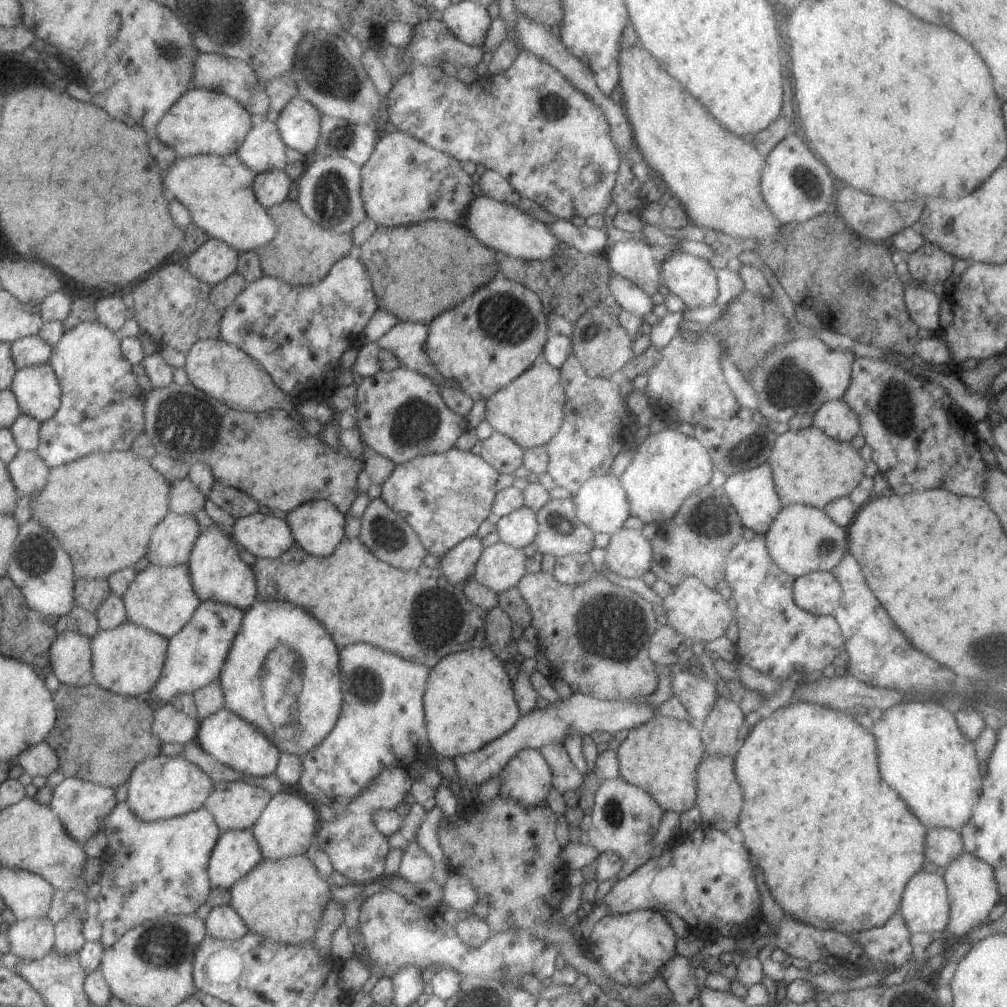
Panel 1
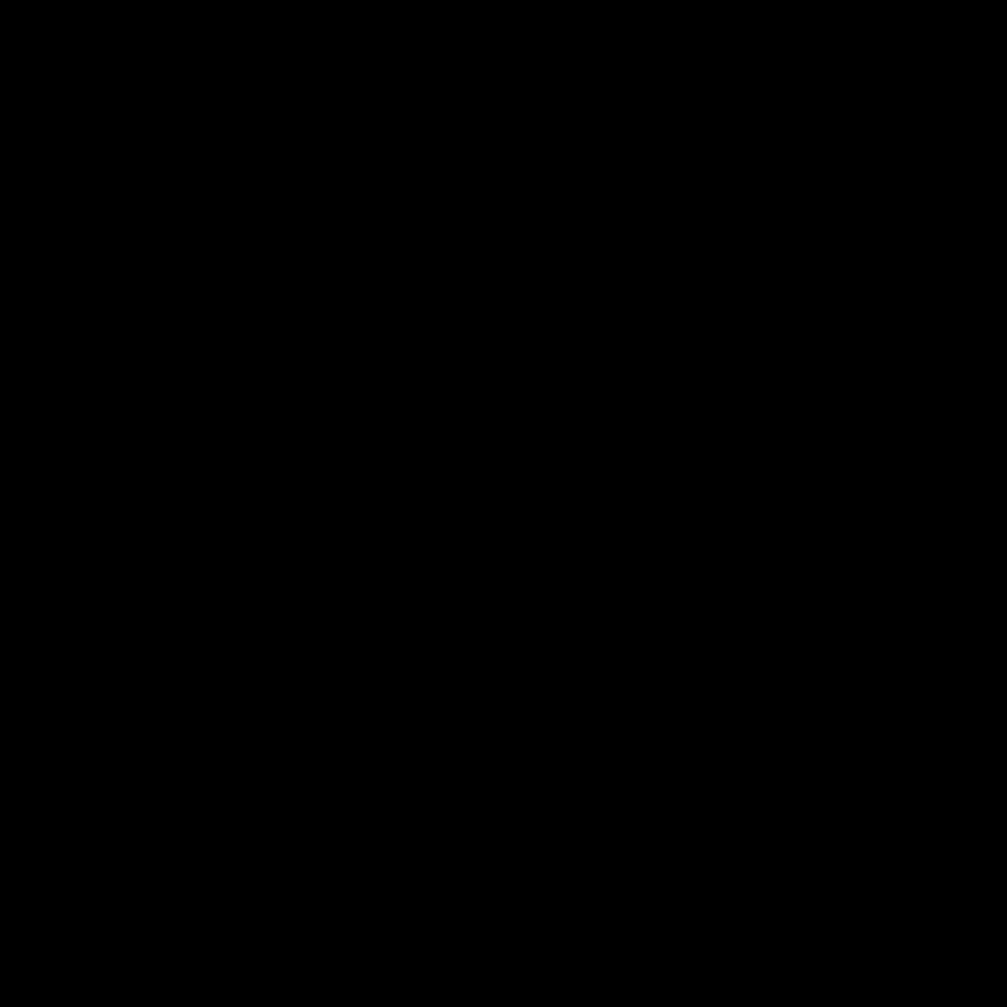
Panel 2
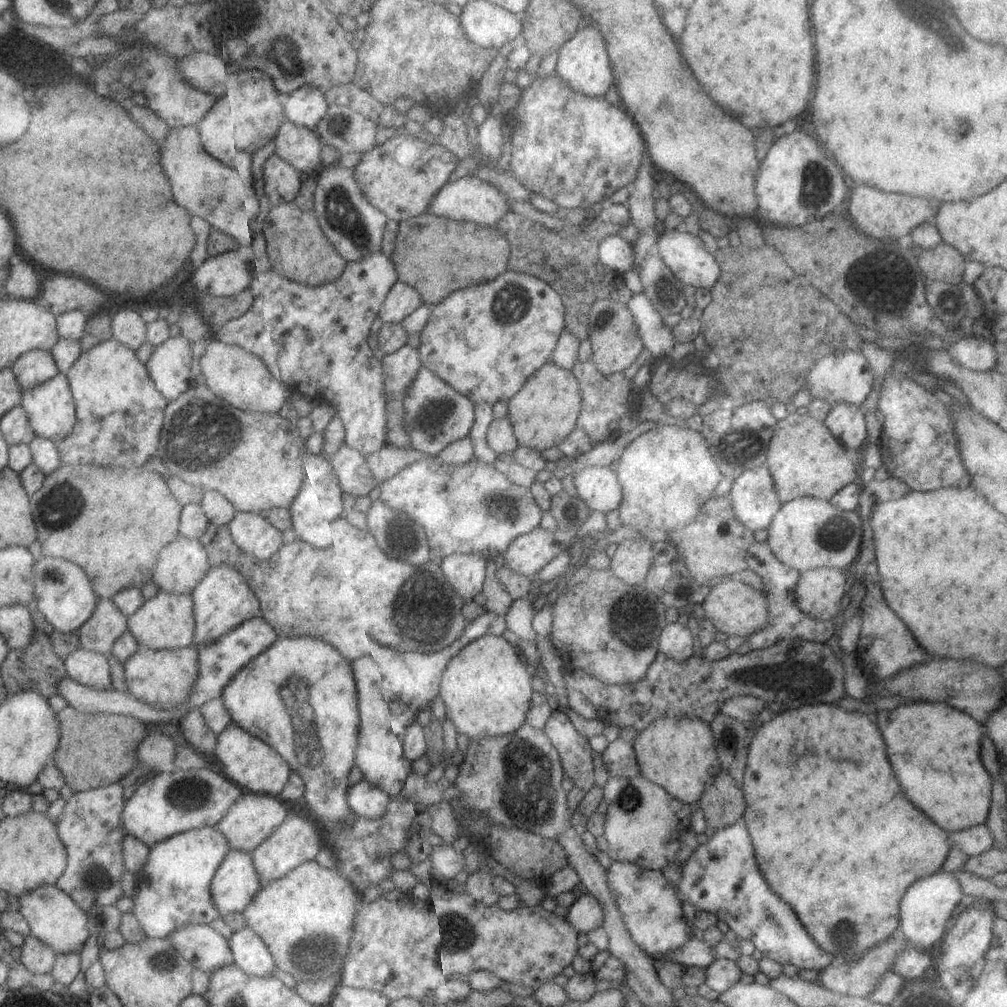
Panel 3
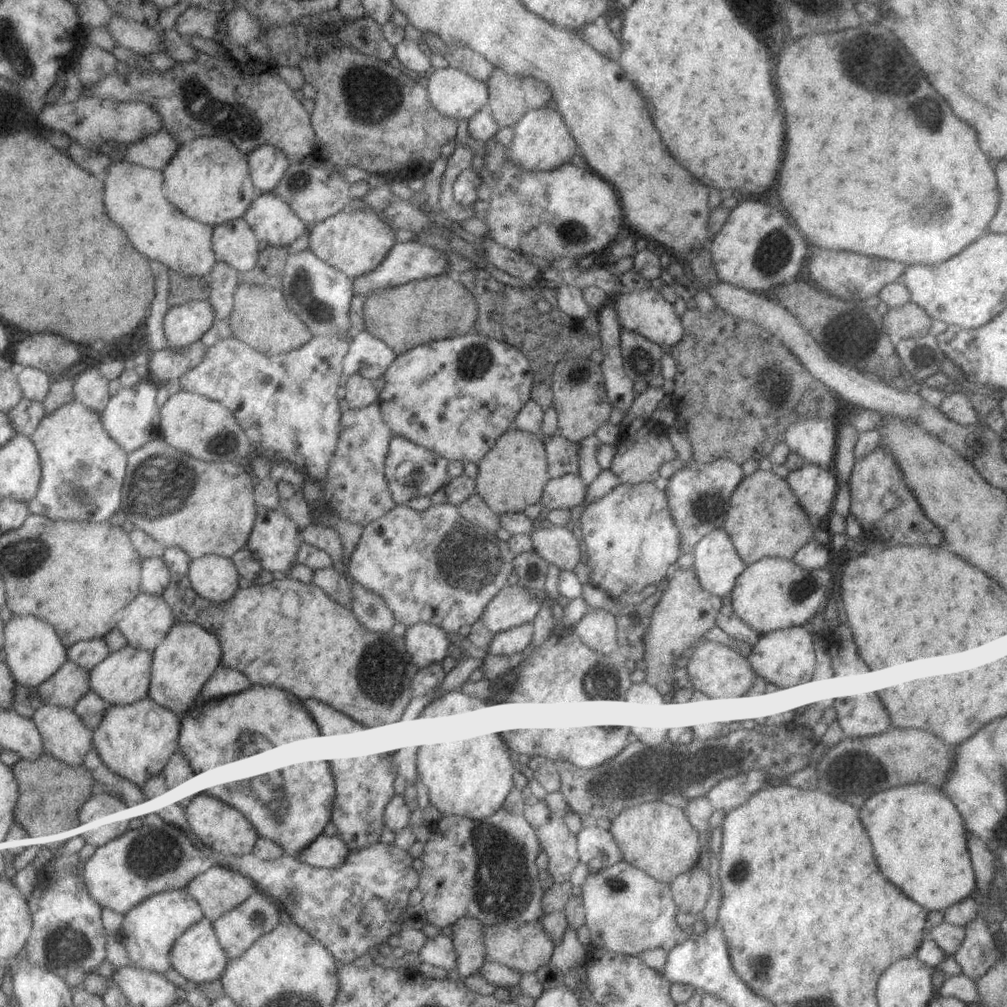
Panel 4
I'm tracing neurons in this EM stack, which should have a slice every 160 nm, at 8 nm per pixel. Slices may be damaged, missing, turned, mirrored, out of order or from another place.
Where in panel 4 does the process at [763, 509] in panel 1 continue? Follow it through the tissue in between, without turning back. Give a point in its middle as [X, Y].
[715, 563]

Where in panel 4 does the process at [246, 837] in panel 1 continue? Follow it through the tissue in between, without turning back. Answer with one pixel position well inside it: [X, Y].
[198, 957]

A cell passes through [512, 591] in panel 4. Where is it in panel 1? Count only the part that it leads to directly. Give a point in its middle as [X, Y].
[501, 567]

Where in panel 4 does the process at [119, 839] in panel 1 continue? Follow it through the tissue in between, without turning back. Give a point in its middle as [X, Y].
[148, 931]

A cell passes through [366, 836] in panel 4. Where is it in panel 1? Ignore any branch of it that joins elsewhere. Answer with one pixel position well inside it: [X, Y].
[382, 724]

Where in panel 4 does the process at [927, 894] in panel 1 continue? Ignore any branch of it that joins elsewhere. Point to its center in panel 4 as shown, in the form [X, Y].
[903, 992]

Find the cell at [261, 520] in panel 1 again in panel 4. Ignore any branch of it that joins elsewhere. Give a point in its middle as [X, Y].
[214, 578]

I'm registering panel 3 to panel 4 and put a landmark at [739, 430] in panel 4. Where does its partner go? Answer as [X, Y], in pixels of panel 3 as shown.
[774, 375]

